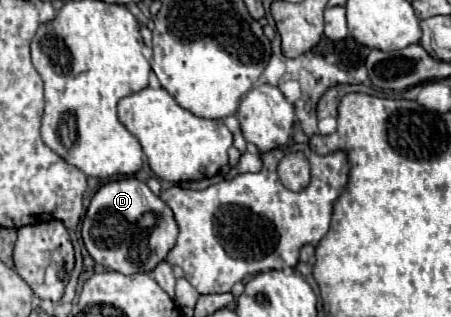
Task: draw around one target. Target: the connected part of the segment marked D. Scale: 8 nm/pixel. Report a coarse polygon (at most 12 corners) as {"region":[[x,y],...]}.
{"region":[[143,181],[101,185],[81,223],[97,265],[149,273],[177,223]]}

